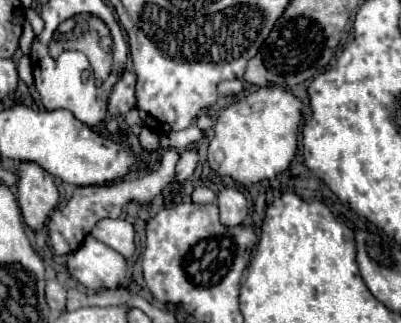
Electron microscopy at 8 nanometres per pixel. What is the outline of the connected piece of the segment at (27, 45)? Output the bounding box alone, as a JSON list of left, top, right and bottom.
[19,20,35,55]

